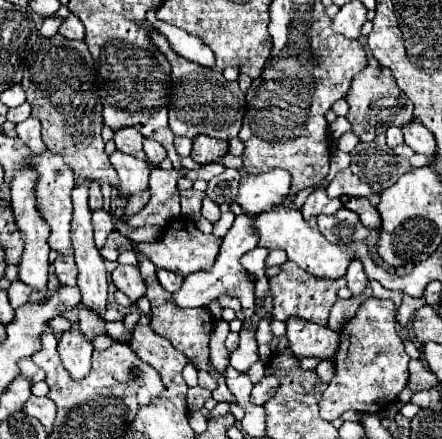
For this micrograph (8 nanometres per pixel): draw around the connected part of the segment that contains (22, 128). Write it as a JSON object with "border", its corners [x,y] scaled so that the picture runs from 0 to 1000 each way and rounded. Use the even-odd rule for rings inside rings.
{"border":[[[68,267],[68,271],[50,276],[50,280],[41,280],[36,285],[36,303],[68,335],[72,349],[90,353],[104,339],[100,326],[95,326],[95,317],[90,317],[90,280],[86,280],[86,271]]]}

